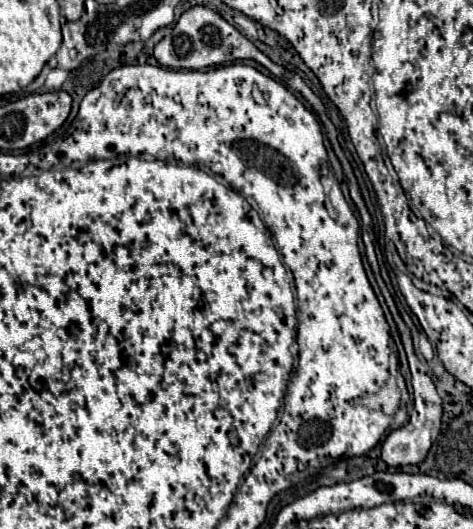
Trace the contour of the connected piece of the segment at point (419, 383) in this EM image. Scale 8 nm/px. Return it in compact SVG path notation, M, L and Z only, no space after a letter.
M363 231L361 233L361 238L365 245L365 254L375 275L376 282L397 325L400 338L407 355L411 376L413 376L413 378L411 378L411 384L413 384L413 396L415 396L415 398L413 398L413 412L411 412L409 422L407 422L405 426L401 426L401 428L393 430L393 432L391 432L391 434L385 438L383 448L381 448L381 450L383 450L383 452L381 452L381 458L383 458L383 462L385 462L387 466L419 464L419 462L423 462L423 460L425 460L425 456L427 456L427 452L429 452L431 444L435 442L437 434L440 434L441 414L443 414L443 408L441 408L441 398L439 398L439 394L437 394L437 390L435 390L435 384L433 384L433 380L431 380L431 374L429 374L427 364L425 364L425 362L421 362L421 360L415 356L410 330L403 321L395 305L393 297L388 291L387 286L380 274L373 237L369 232Z

